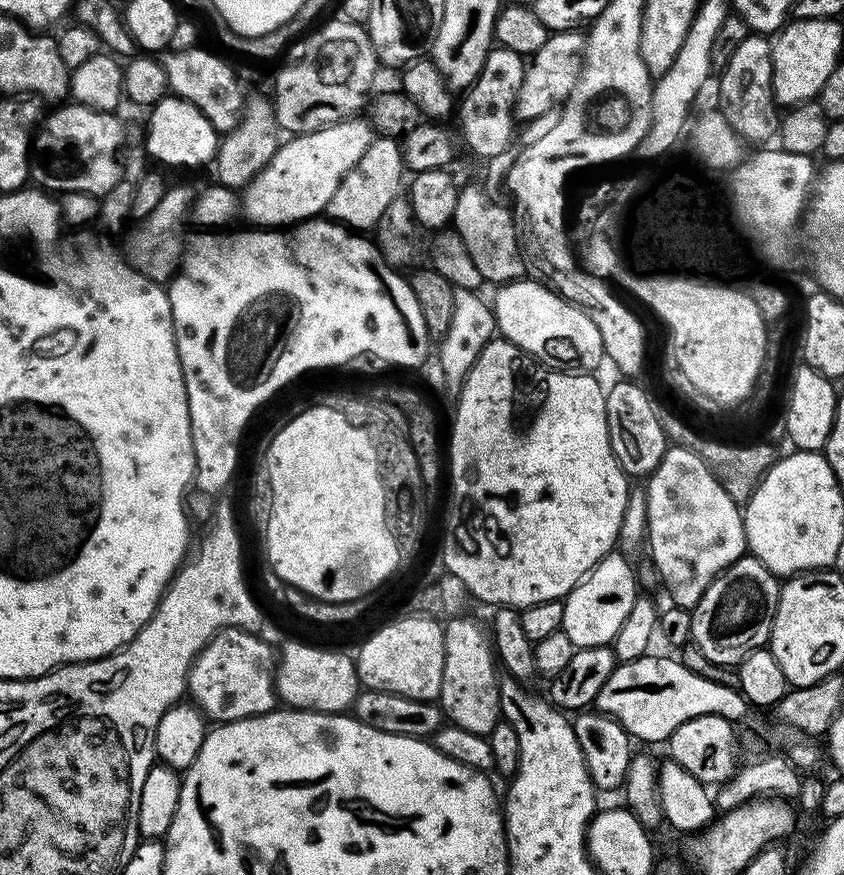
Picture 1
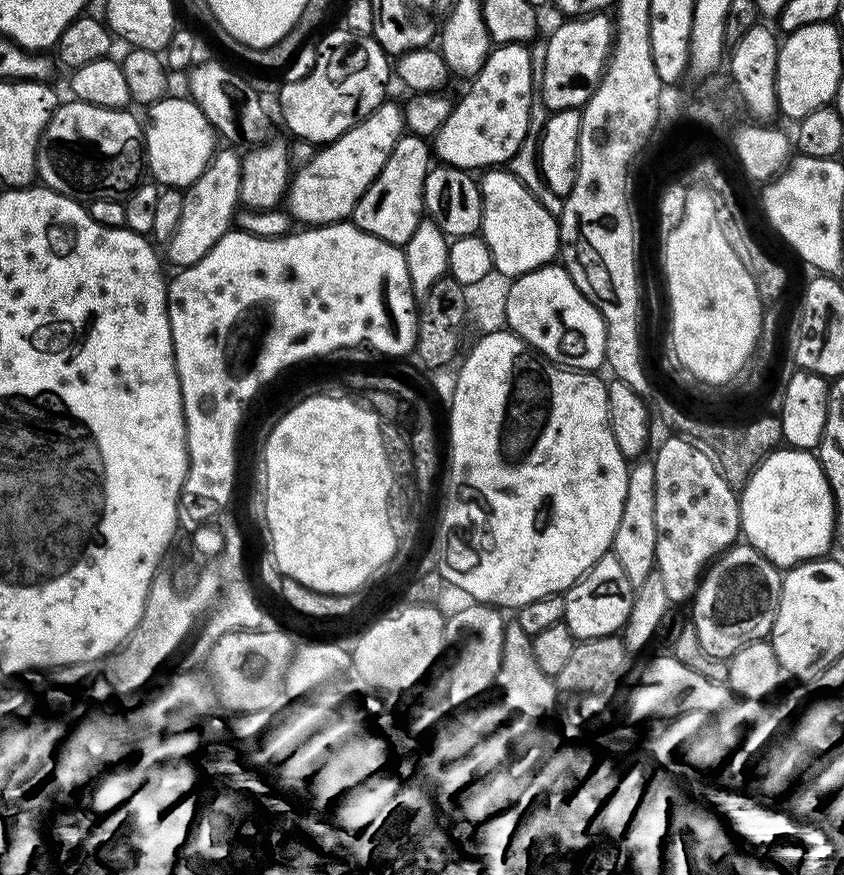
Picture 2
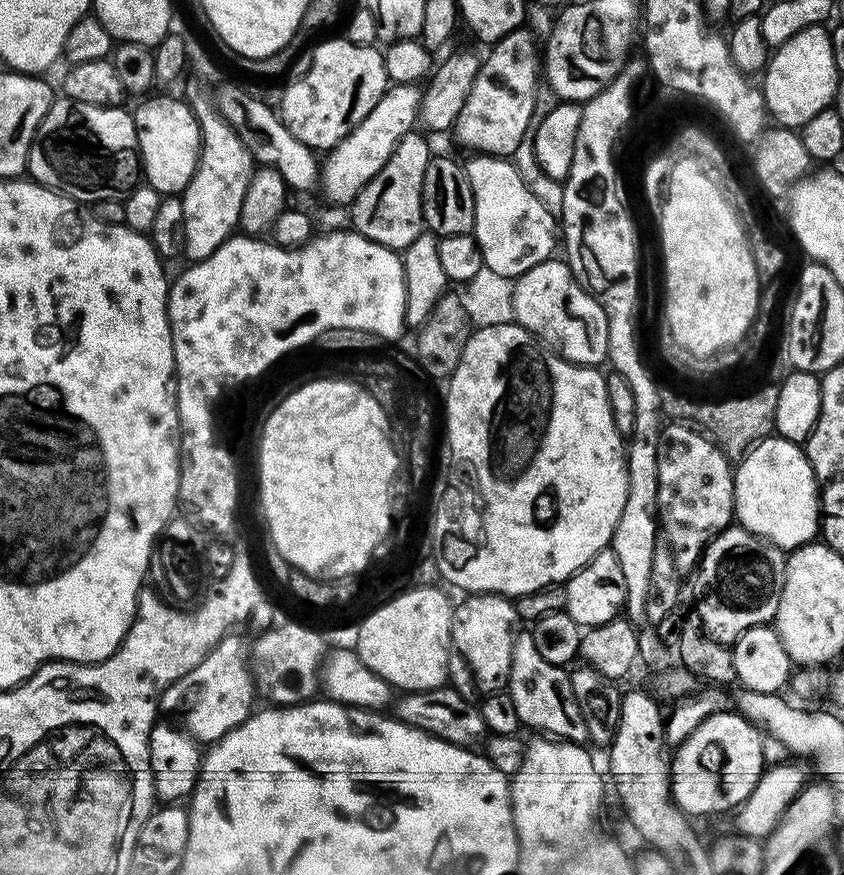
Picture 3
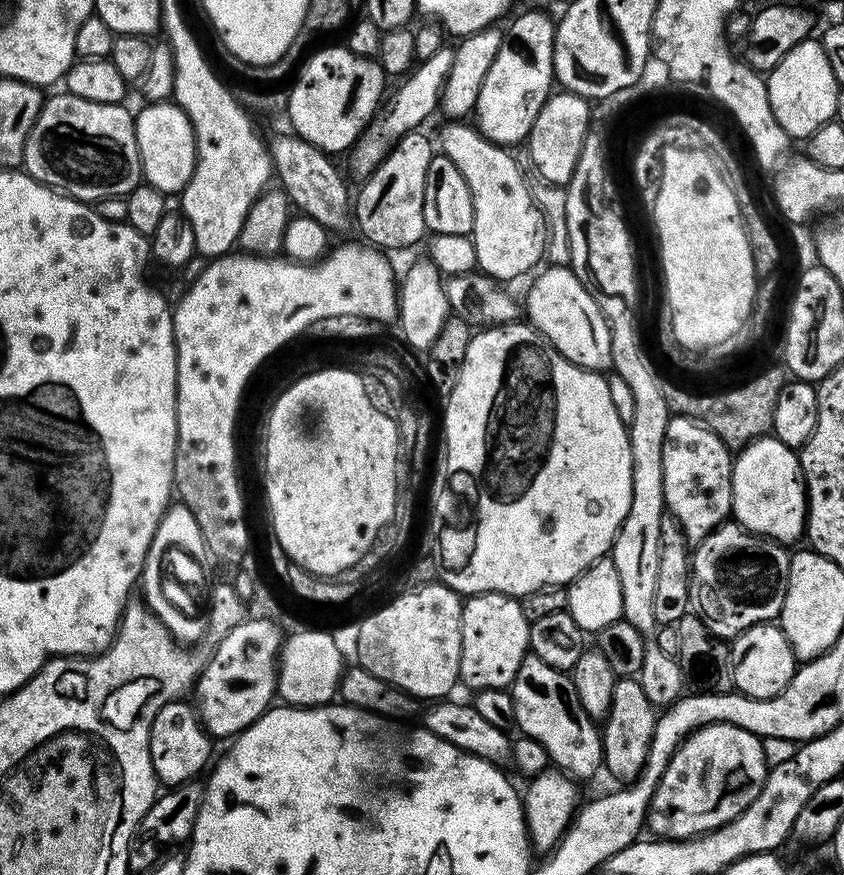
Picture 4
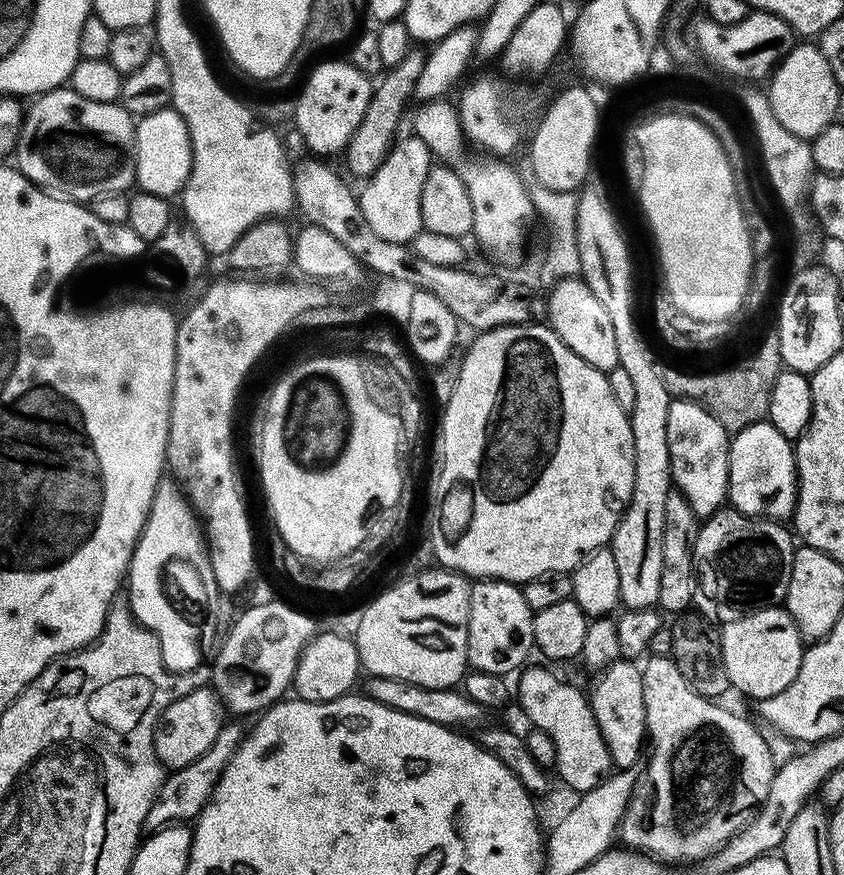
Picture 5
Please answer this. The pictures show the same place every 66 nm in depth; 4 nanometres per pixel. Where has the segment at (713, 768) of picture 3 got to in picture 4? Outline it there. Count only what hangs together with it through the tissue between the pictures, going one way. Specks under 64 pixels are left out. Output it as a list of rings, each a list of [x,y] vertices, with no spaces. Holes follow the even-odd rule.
[[[708,724],[689,732],[673,753],[656,789],[654,808],[660,812],[669,808],[680,819],[680,824],[669,826],[669,837],[696,838],[729,824],[733,814],[745,812],[758,798],[768,770],[761,737],[734,724]]]

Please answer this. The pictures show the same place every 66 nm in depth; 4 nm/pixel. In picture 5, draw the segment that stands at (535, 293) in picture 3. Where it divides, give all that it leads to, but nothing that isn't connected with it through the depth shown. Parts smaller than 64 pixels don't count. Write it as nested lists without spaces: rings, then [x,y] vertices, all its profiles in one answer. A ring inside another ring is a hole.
[[[573,278],[558,281],[552,287],[546,296],[546,320],[556,331],[558,338],[562,338],[562,342],[566,342],[566,346],[570,346],[570,350],[574,350],[574,354],[578,354],[578,358],[590,362],[590,366],[594,366],[599,372],[607,374],[620,366],[618,345],[614,342],[614,326],[610,326],[610,314],[606,314],[602,302],[598,302],[598,298],[594,298],[590,286],[586,286],[583,279]]]

